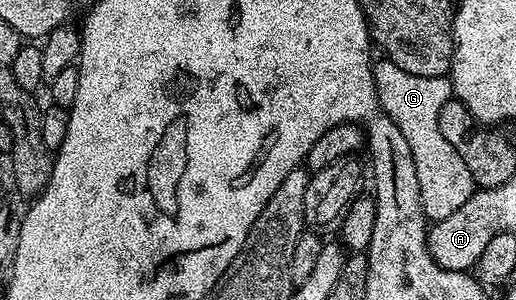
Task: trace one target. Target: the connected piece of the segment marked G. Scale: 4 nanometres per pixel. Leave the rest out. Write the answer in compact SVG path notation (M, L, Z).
M387 60L377 61L374 73L383 113L398 124L402 136L406 136L406 144L410 144L410 152L414 152L414 168L418 168L418 188L424 213L432 222L441 222L450 216L450 212L458 212L458 208L462 208L462 204L466 204L474 193L466 160L462 160L454 144L442 136L440 127L442 108L453 97L451 81L447 77L414 76L414 72L406 72L398 68L398 64Z

